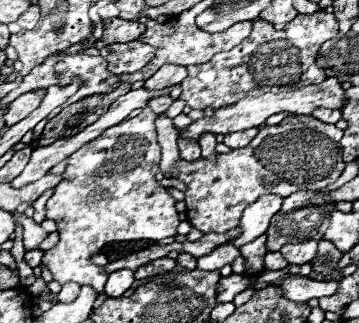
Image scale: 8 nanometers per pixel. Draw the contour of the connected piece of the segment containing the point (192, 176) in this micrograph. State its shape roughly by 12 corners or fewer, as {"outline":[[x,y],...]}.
{"outline":[[313,115],[263,125],[217,161],[179,161],[187,219],[227,233],[261,195],[319,191],[341,135]]}

